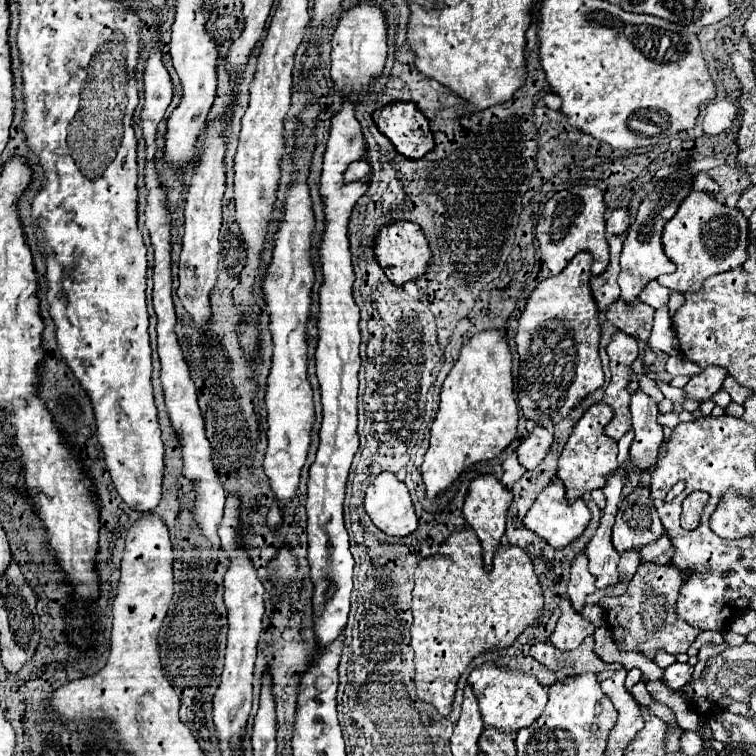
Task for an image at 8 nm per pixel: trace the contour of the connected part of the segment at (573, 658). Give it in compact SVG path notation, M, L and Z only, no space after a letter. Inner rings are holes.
M588 635L584 643L572 651L560 651L552 643L534 643L530 647L530 655L550 671L560 671L566 677L588 671L600 673L608 669L608 665L594 653L593 635Z

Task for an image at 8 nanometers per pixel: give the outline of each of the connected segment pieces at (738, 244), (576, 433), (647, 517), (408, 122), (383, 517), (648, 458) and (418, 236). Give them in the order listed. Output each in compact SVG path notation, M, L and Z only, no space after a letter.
M692 191L664 227L662 245L670 261L674 261L676 271L672 275L658 277L658 283L678 293L700 289L712 275L732 271L746 261L746 235L748 219L738 213L736 207L724 205L710 193Z
M600 401L592 407L588 407L586 413L574 425L574 429L562 449L562 455L558 459L558 479L562 479L562 483L566 487L568 501L576 501L586 491L602 489L602 485L606 483L606 475L610 475L618 467L618 461L616 461L618 443L604 435L604 427L610 421L610 417L612 417L612 411L608 409L606 403Z
M634 487L634 491L618 505L612 533L614 549L622 553L632 547L644 547L650 541L658 539L662 531L664 527L654 507L650 487Z
M390 103L390 105L374 111L372 117L374 117L380 133L386 135L394 143L394 147L400 155L404 155L408 159L422 159L426 153L430 153L434 149L434 137L432 137L428 119L414 103Z
M382 471L366 489L364 509L372 523L386 535L404 537L416 531L418 517L408 487L394 473Z
M638 389L634 391L630 401L630 413L636 433L630 447L630 461L634 469L648 469L656 461L658 447L664 441L662 425L656 421L658 405L650 395Z
M400 221L390 227L382 227L378 233L378 239L376 239L374 253L376 253L376 261L384 269L386 277L394 285L400 285L400 287L408 281L416 281L416 279L424 277L430 267L430 261L432 261L432 249L430 249L426 235L422 233L420 225L408 223L408 221Z

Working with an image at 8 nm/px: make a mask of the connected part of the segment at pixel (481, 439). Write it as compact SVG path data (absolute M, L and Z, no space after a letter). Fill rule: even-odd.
M488 329L472 335L460 349L460 357L448 373L436 419L430 429L430 449L422 463L422 479L428 497L446 491L472 463L492 459L514 437L518 425L518 401L512 379L512 353L506 331Z

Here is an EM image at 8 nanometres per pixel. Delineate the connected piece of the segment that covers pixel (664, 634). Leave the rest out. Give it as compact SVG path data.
M652 561L640 563L624 595L600 599L598 605L606 609L606 621L610 623L608 627L620 651L642 649L642 655L650 659L654 657L656 649L664 649L672 655L688 651L694 639L702 633L702 629L692 627L690 623L676 615L676 601L680 597L680 589L690 575L692 575L690 569L678 569L674 563L668 565L656 565Z

